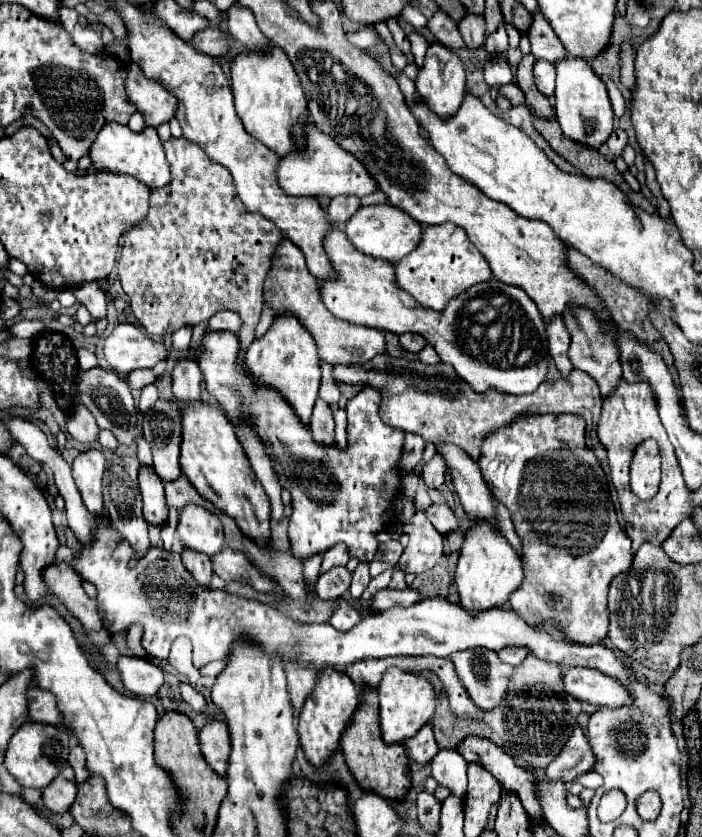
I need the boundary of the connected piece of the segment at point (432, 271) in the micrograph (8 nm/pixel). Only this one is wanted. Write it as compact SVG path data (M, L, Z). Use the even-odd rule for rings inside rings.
M451 222L427 226L421 244L411 254L407 254L399 264L395 264L395 270L397 284L405 292L409 292L417 302L433 310L443 310L451 298L491 278L491 270L483 254L469 242L465 230Z

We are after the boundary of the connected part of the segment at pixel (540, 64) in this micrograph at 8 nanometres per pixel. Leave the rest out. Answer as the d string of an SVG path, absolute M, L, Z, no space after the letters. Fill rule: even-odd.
M537 60L533 74L535 74L535 84L539 92L549 98L555 92L555 66L545 60Z

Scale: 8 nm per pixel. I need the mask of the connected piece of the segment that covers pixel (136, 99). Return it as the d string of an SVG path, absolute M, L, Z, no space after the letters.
M137 64L127 66L127 94L131 96L137 110L143 114L147 126L157 128L163 122L169 122L177 112L177 98L161 88L157 82L145 78L143 70Z

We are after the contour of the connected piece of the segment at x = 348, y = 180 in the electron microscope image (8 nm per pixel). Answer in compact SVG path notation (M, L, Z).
M307 124L305 128L307 132L307 150L295 150L289 156L281 158L279 166L277 166L277 178L281 188L291 194L291 196L339 196L339 194L355 194L359 198L371 194L377 190L377 184L373 182L373 178L369 178L369 172L361 166L361 162L357 162L357 158L353 158L349 152L341 150L341 146L337 146L337 142L333 142L331 138L321 136L321 130L315 130L313 124Z

